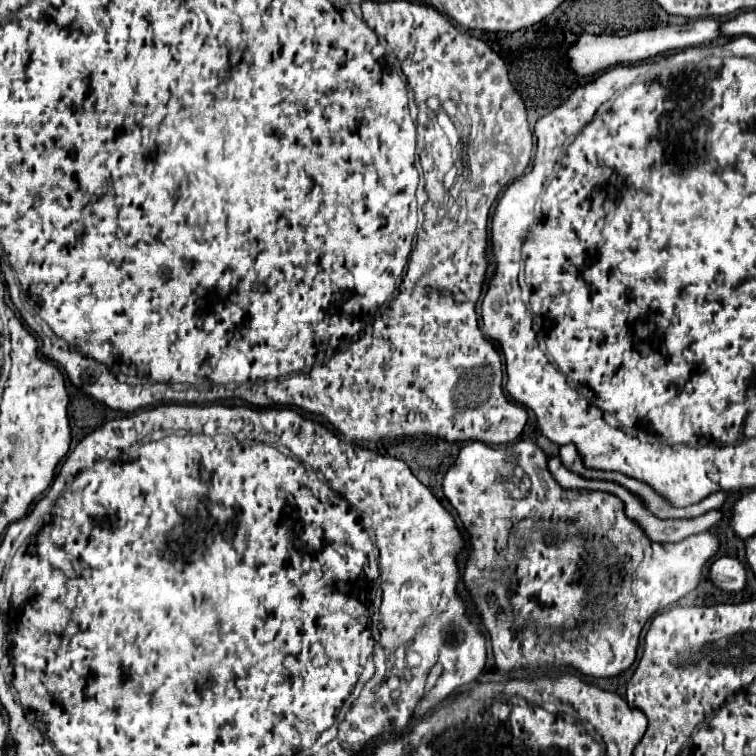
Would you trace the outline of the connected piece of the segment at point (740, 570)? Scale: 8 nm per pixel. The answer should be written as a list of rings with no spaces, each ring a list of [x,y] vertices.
[[[718,558],[710,564],[708,578],[714,586],[726,592],[738,592],[746,584],[746,568],[736,558]]]

